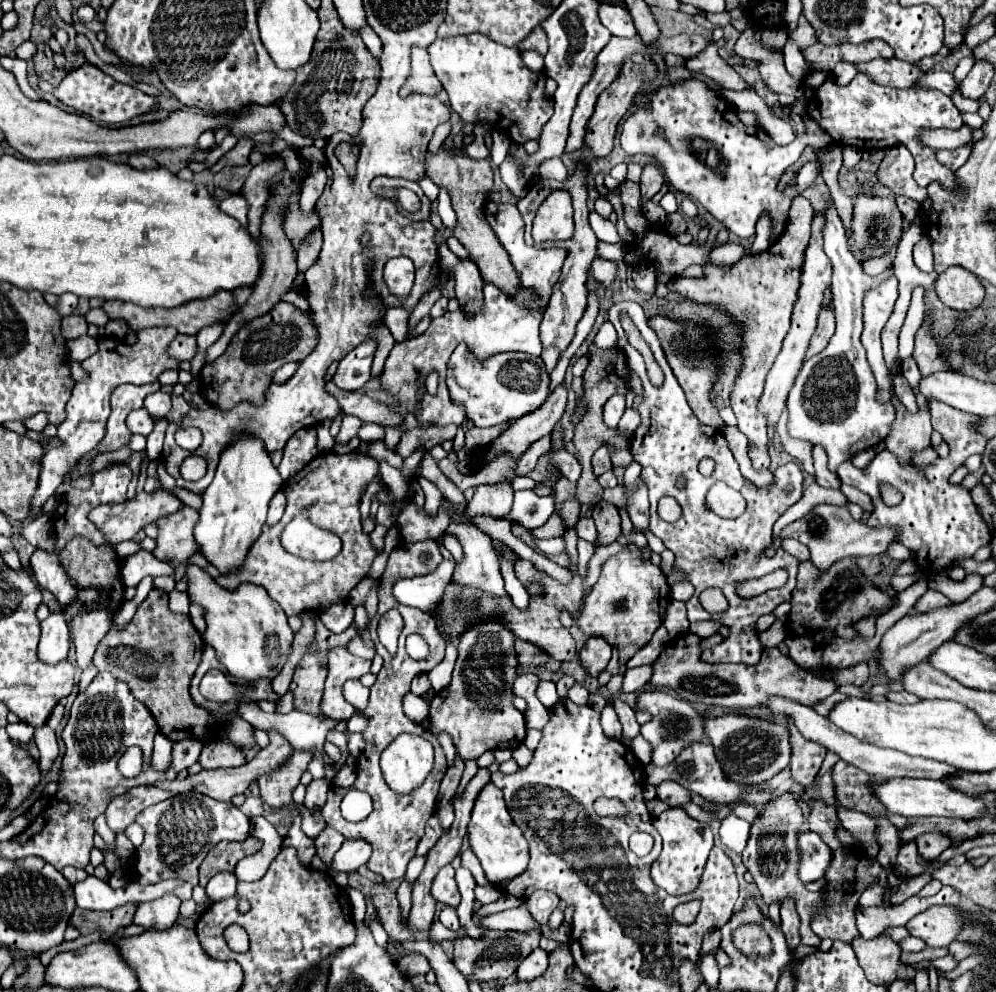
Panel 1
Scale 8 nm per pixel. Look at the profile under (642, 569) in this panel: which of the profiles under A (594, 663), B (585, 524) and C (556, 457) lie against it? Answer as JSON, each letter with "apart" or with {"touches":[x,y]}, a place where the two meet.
{"A":{"touches":[603,639]},"B":"apart","C":"apart"}

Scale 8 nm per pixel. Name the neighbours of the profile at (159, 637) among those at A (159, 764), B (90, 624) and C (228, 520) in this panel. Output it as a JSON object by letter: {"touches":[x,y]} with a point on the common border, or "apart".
{"A":{"touches":[165,735]},"B":{"touches":[99,643]},"C":"apart"}

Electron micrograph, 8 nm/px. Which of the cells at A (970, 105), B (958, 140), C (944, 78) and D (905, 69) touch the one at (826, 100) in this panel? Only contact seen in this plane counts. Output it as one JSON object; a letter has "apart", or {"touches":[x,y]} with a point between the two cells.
{"A":{"touches":[954,104]},"B":{"touches":[935,128]},"C":{"touches":[932,88]},"D":{"touches":[883,84]}}

